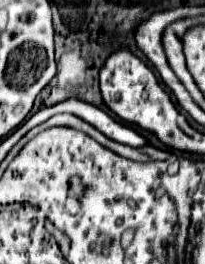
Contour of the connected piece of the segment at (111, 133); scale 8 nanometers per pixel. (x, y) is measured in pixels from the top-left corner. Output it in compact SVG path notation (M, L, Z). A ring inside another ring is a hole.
M76 97L72 99L66 99L66 101L60 101L52 107L44 107L42 113L36 113L36 125L46 121L48 117L56 115L56 113L72 113L72 115L78 115L82 117L84 121L92 123L98 131L102 131L106 137L118 141L118 143L124 143L124 145L130 145L130 147L144 147L148 143L148 139L144 135L140 135L138 131L134 131L134 127L126 125L126 123L120 123L116 121L114 117L110 117L104 109L92 105L92 103L86 103L86 101L80 101Z

